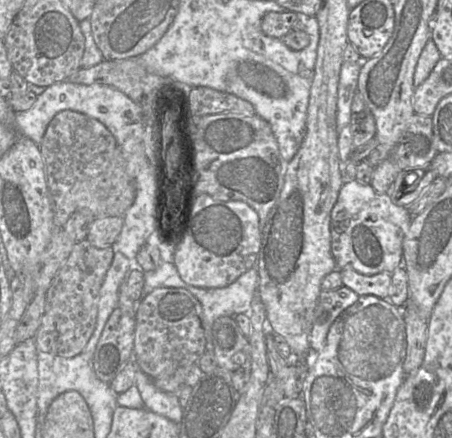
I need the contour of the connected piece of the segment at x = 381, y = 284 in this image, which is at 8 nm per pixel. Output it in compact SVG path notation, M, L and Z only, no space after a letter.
M340 269L340 273L343 285L359 296L373 295L381 299L388 299L391 273L364 275L352 269Z

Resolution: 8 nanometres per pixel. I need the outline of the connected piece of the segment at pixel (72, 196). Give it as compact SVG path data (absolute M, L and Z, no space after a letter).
M61 111L48 124L39 149L57 226L63 227L68 218L80 209L89 209L95 218L123 216L134 203L134 179L127 173L127 163L115 137L101 122L76 111Z

